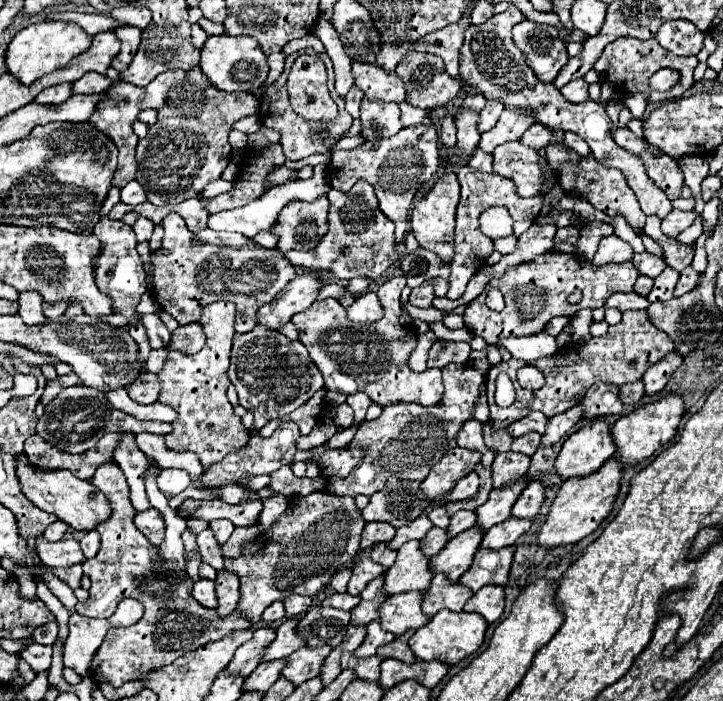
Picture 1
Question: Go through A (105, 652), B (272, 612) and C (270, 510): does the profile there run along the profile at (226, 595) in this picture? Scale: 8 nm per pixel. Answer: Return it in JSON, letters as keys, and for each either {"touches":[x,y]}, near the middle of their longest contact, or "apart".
{"A":{"touches":[223,616]},"B":"apart","C":"apart"}

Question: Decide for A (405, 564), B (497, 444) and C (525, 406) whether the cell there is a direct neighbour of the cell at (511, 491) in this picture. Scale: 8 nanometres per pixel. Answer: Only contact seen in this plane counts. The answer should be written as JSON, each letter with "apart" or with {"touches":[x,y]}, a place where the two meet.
{"A":"apart","B":"apart","C":"apart"}

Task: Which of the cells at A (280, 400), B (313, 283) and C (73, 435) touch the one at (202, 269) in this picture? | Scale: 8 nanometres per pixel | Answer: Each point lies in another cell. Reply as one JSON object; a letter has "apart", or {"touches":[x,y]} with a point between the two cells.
{"A":{"touches":[246,332]},"B":{"touches":[274,299]},"C":"apart"}

